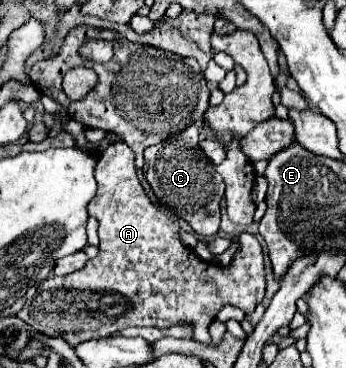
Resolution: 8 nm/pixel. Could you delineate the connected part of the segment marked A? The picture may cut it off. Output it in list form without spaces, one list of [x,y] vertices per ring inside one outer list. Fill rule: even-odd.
[[[125,142],[109,144],[95,168],[97,194],[87,212],[99,220],[99,254],[79,272],[51,276],[41,282],[37,296],[17,314],[47,336],[61,336],[77,346],[91,338],[107,338],[129,326],[169,328],[185,322],[209,342],[209,324],[219,308],[233,304],[253,312],[265,296],[265,268],[259,240],[243,232],[241,250],[229,268],[203,262],[179,238],[175,216],[165,214],[147,198],[135,170],[135,154]],[[217,280],[217,282],[215,282]],[[229,284],[229,286],[227,286]],[[229,290],[229,292],[227,292]]]

